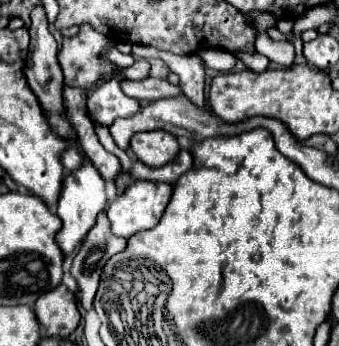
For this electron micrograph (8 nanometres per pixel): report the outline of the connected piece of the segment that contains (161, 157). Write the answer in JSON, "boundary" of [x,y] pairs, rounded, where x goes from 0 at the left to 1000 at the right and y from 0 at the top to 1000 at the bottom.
{"boundary":[[[422,379],[386,396],[381,431],[416,471],[440,483],[481,483],[522,454],[528,413],[522,396],[493,379]]]}

